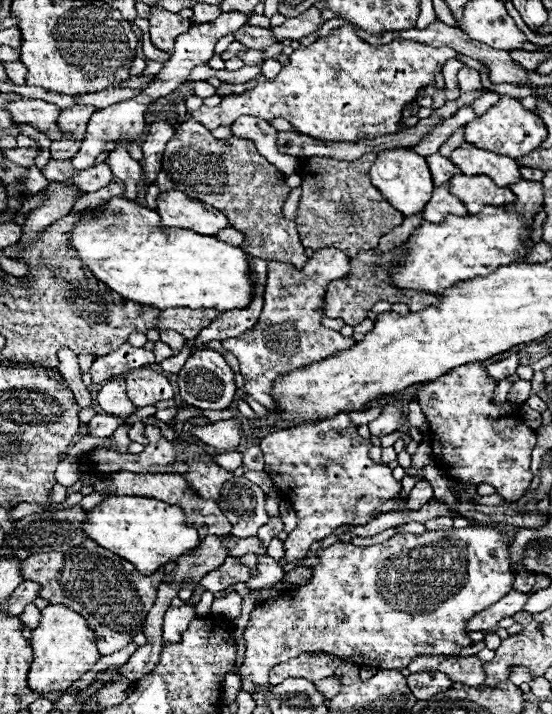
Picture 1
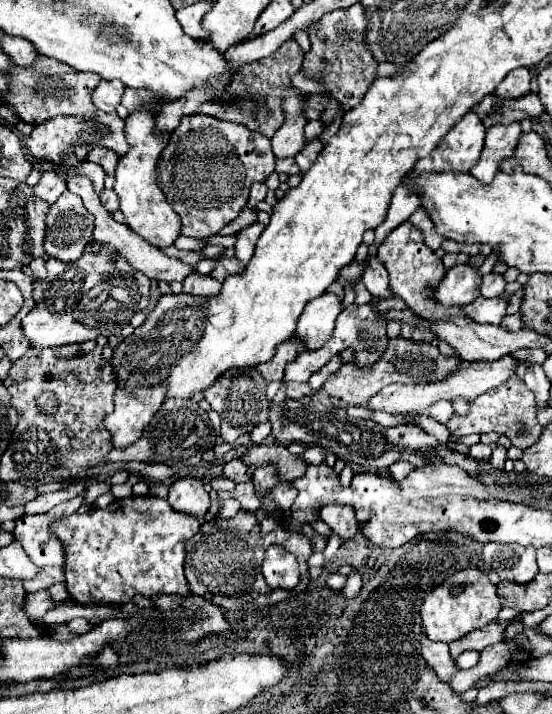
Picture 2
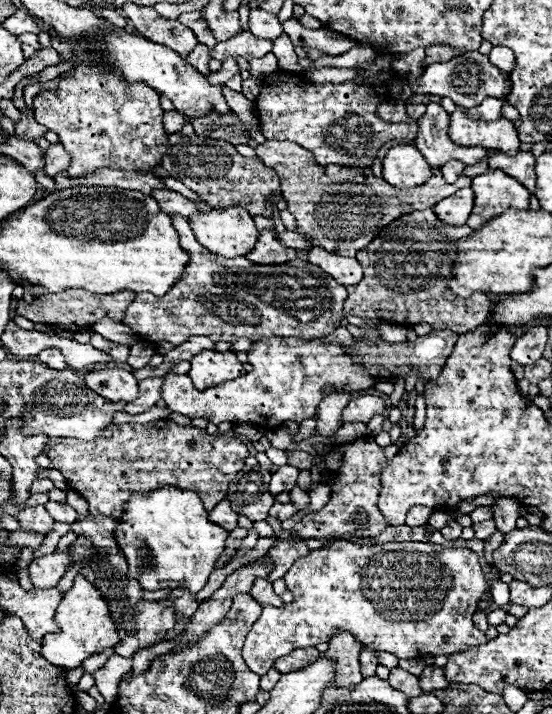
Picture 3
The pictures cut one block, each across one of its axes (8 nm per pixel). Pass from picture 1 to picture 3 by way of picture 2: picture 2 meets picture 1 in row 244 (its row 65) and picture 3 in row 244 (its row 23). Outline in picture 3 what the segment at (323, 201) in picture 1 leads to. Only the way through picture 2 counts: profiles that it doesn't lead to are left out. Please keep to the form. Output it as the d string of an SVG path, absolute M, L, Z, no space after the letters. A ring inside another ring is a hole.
M266 140L260 144L262 148L262 160L264 162L292 162L292 168L300 170L294 172L292 178L280 180L280 190L284 196L284 202L288 204L288 210L296 218L296 232L304 236L316 238L316 246L326 248L330 254L354 258L360 248L364 248L368 242L374 240L376 232L384 228L384 224L390 224L396 220L396 216L402 216L404 212L412 210L424 210L436 206L446 196L452 196L452 192L471 187L472 179L462 175L454 184L446 184L442 178L440 168L432 169L432 178L410 190L398 190L384 182L382 178L374 178L370 168L336 168L330 164L328 168L320 168L320 164L314 162L314 156L292 142L276 142ZM308 168L308 174L304 172ZM336 172L336 174L330 174ZM334 176L340 176L336 180ZM356 182L356 184L350 184Z

